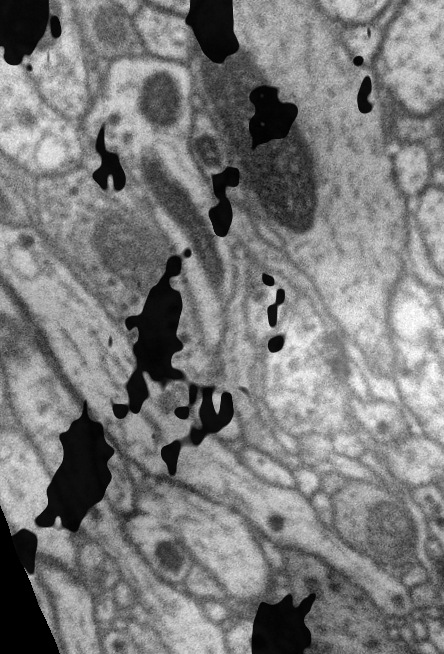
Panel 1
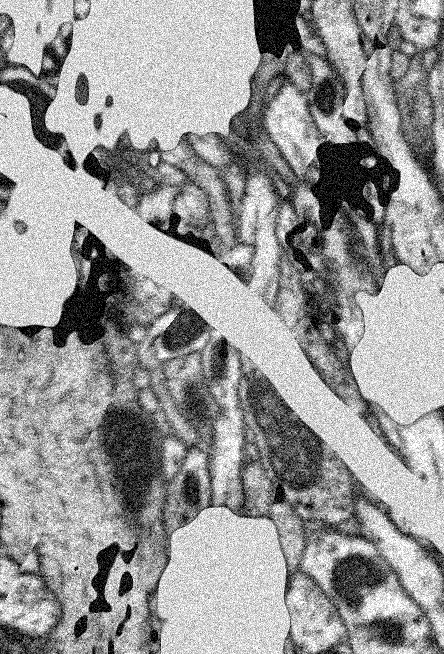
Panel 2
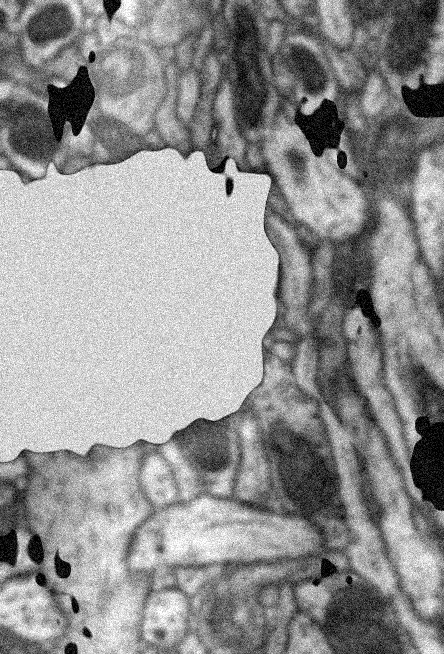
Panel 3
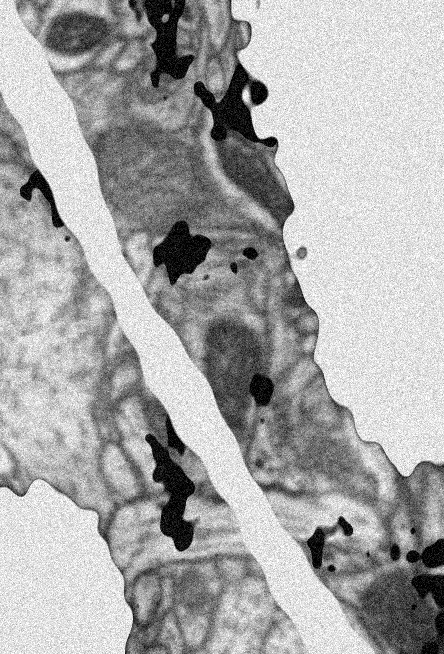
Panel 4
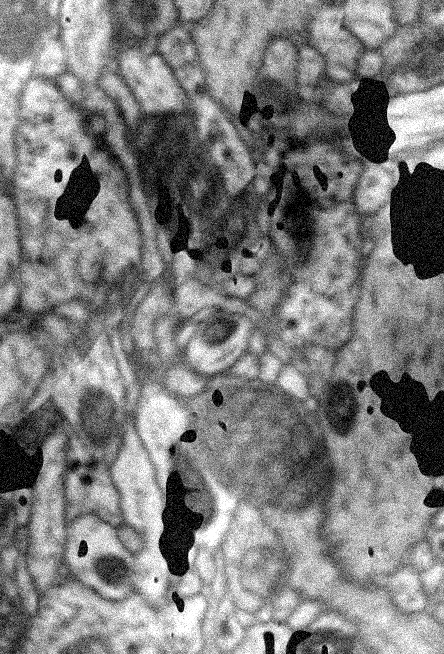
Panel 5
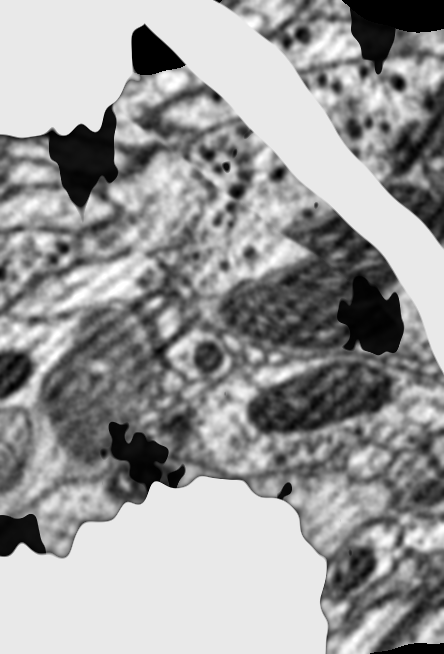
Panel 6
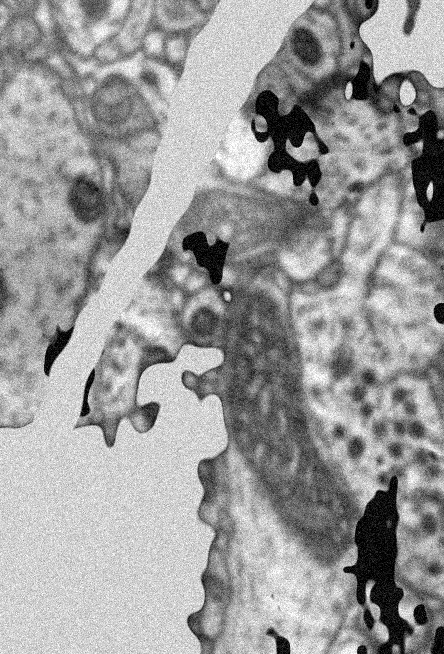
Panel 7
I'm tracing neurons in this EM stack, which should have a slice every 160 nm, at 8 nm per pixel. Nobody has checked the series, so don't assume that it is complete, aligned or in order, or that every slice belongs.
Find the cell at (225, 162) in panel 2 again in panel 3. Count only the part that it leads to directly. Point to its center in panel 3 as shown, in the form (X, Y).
(190, 83)

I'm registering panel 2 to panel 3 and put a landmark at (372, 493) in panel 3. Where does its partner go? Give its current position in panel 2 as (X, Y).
(390, 438)

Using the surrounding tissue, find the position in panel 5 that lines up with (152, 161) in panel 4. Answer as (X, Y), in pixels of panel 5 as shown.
(265, 472)

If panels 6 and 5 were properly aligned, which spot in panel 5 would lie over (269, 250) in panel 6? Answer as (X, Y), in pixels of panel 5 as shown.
(139, 252)

